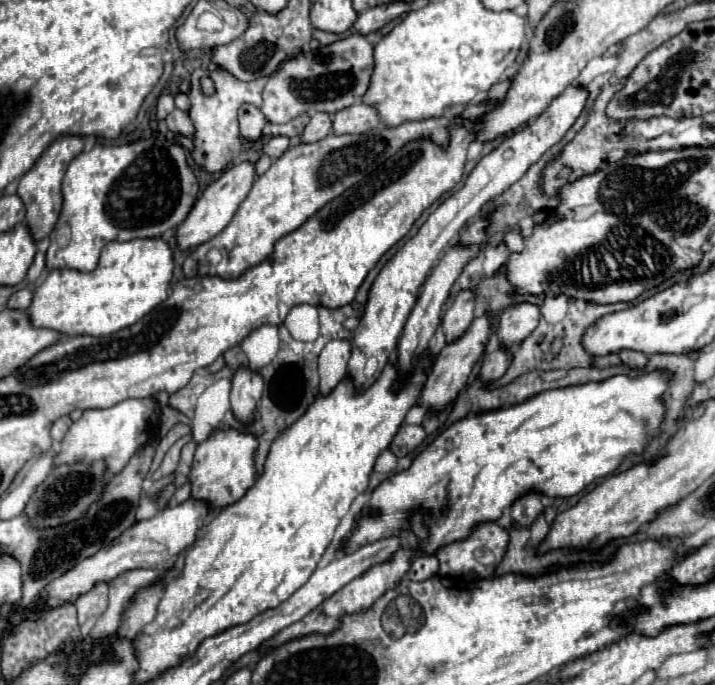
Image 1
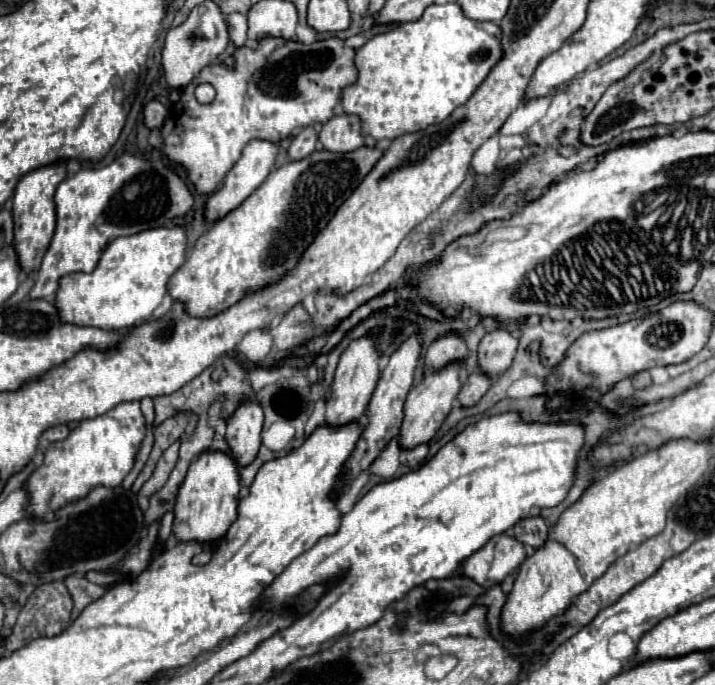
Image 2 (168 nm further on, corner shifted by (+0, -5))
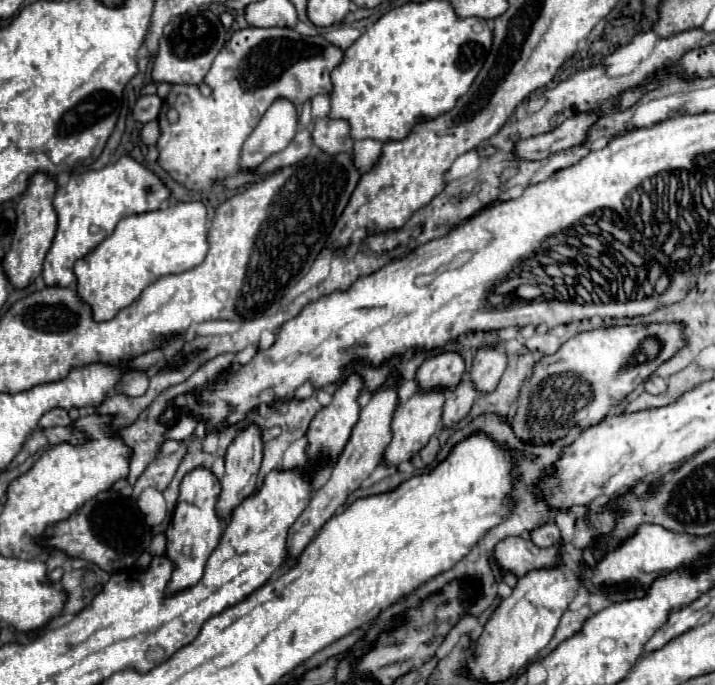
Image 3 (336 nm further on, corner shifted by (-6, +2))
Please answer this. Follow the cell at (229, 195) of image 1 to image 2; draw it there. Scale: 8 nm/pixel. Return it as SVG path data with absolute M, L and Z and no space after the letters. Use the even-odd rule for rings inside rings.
M249 141L249 145L243 149L243 155L241 155L241 159L233 165L233 169L227 173L227 177L225 177L225 181L223 181L223 185L215 191L215 193L211 193L209 197L207 197L207 203L205 203L205 221L209 221L209 223L215 223L215 221L219 221L221 217L225 217L225 215L229 215L233 209L237 209L237 205L241 205L263 181L265 181L265 177L269 175L269 171L271 171L271 165L275 163L275 155L277 155L277 151L279 151L279 145L275 145L275 143L271 143L271 141Z

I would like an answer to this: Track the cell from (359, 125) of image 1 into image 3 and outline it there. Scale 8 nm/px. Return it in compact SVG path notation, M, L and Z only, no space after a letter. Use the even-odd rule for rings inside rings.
M333 118L315 120L311 138L313 144L327 154L341 154L353 148L353 140L349 136L349 124L345 120L333 120Z

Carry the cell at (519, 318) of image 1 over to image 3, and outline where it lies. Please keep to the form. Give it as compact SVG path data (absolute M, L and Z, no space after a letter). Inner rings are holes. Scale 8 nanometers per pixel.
M485 346L479 348L475 358L473 358L473 366L471 372L467 374L467 378L471 378L471 382L475 382L475 388L483 394L489 394L491 390L497 388L499 378L503 376L507 366L507 356L503 350Z

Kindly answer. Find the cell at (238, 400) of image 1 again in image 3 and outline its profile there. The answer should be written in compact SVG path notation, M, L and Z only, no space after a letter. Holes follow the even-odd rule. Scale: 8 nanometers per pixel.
M251 424L249 428L239 432L237 438L233 440L233 444L227 448L225 476L221 480L221 494L219 494L219 502L217 502L217 514L221 520L227 520L231 516L231 512L235 510L235 506L239 506L239 502L243 502L243 498L249 498L255 492L261 456L263 456L261 430L255 424Z

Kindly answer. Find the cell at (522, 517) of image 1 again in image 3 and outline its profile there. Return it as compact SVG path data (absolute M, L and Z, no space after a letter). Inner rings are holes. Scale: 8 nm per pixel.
M555 522L541 524L541 526L531 534L531 540L533 540L533 544L539 546L539 548L557 546L557 544L559 544L559 528L555 526Z

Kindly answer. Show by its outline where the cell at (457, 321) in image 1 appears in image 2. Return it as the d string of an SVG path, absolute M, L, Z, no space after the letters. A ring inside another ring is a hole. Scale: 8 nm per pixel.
M451 331L431 343L431 347L425 353L425 367L439 369L453 361L461 361L465 357L467 357L465 339L459 333Z

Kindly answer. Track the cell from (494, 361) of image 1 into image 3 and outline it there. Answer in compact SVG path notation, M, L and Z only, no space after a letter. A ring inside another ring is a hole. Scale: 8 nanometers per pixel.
M461 382L453 392L445 394L445 406L443 406L443 418L441 418L443 428L451 428L459 420L463 420L469 414L475 396L477 396L477 390L473 382Z

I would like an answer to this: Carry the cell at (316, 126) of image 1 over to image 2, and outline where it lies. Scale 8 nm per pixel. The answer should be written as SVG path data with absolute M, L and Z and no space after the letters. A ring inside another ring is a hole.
M305 127L301 129L301 133L291 141L289 149L287 149L287 155L291 161L295 159L303 159L307 155L311 155L317 147L317 131L313 127Z

